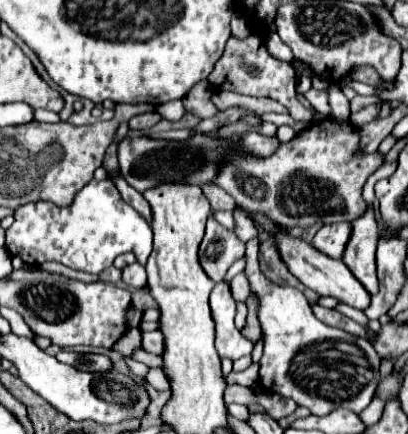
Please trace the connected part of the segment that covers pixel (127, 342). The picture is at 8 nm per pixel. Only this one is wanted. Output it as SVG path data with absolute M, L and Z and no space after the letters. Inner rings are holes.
M137 328L127 330L127 334L115 344L115 350L119 350L119 352L133 352L135 346L141 346L141 332Z

